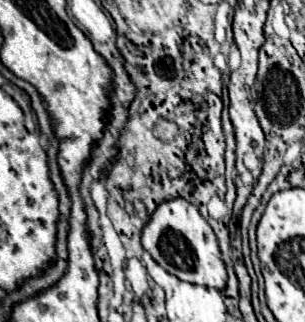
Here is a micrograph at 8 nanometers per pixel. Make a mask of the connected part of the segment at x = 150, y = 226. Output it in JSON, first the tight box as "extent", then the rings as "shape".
{"extent":[141,197,227,289],"shape":[[[183,197],[161,201],[157,205],[147,225],[143,227],[141,245],[165,271],[169,271],[181,281],[213,287],[213,289],[223,289],[227,283],[227,271],[221,261],[221,253],[213,229],[201,217],[199,209],[193,203],[185,201]]]}

